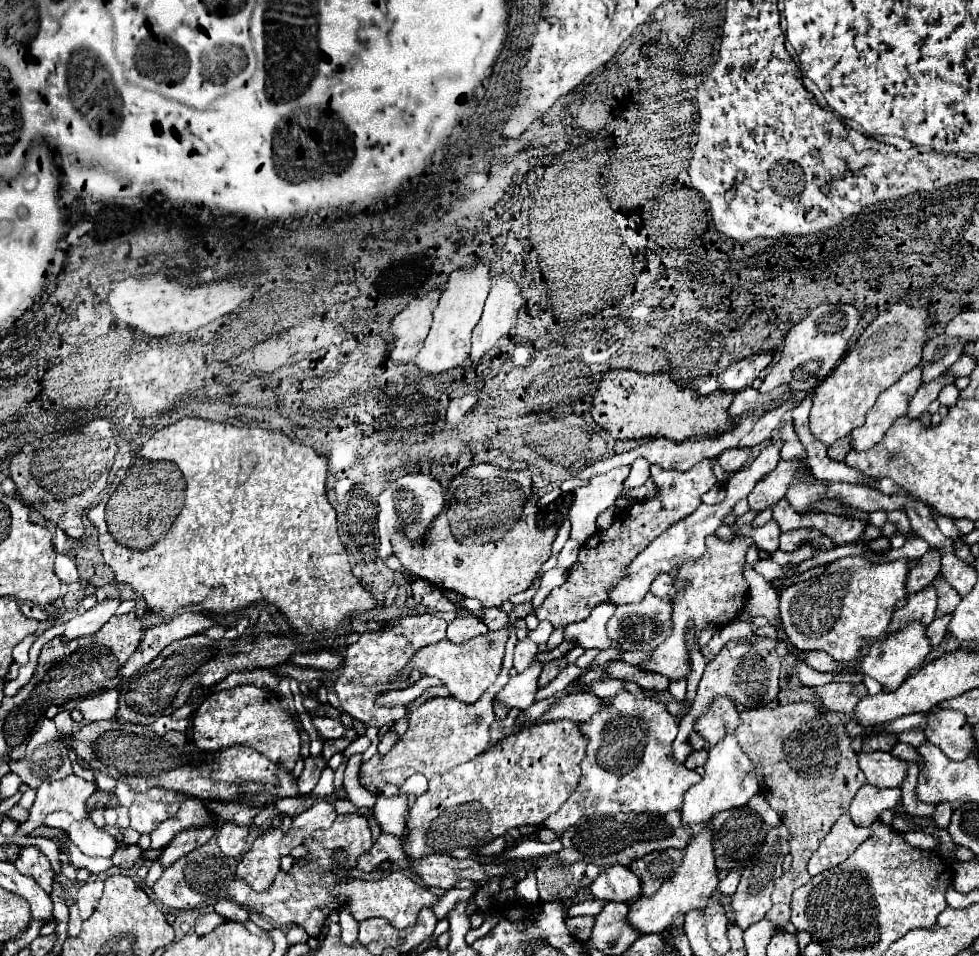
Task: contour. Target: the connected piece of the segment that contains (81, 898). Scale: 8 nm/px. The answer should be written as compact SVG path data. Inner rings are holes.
M87 881L79 893L77 893L77 905L79 905L79 915L81 919L89 919L91 913L97 907L97 901L101 899L103 893L103 881Z

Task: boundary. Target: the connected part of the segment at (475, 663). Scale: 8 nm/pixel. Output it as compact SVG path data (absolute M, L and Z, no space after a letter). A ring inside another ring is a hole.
M499 629L491 631L487 635L479 635L463 645L455 645L449 639L443 639L435 645L427 645L423 649L419 649L409 667L415 671L421 671L425 677L437 677L441 679L447 689L451 691L453 697L457 697L459 701L465 703L475 703L483 691L487 691L487 687L497 679L499 671L501 671L501 663L503 663L503 655L505 655L505 643L509 635L507 629Z

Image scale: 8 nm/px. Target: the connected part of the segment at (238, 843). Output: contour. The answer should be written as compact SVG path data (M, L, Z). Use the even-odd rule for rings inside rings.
M225 821L217 831L217 843L227 857L239 857L245 851L245 839L249 835L249 828L238 826L233 821Z

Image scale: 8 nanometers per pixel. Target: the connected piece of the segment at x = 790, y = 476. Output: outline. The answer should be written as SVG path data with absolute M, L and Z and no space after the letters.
M781 459L777 467L763 477L753 491L749 493L749 507L753 511L763 511L767 507L773 507L779 499L783 499L789 491L789 485L795 481L795 475L801 471L801 463L797 459L785 461Z

